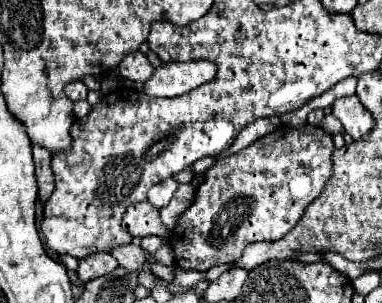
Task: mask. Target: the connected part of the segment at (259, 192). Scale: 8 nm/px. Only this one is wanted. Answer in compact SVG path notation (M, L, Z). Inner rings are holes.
M303 124L299 128L279 126L275 132L255 140L255 144L247 146L243 152L219 158L205 172L205 182L199 186L195 202L183 212L183 216L177 222L179 226L175 226L171 232L169 244L175 252L175 264L181 270L207 272L217 264L239 260L245 246L251 242L273 242L283 238L299 222L307 204L319 198L327 180L331 178L331 152L331 134L327 134L319 126Z

